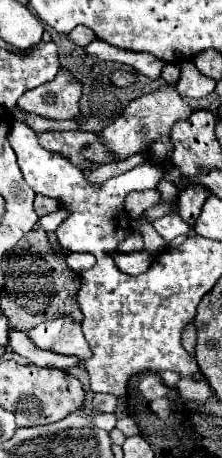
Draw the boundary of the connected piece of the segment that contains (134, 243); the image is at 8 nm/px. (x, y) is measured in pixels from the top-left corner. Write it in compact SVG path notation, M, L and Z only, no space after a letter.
M139 233L127 235L127 237L117 245L117 253L133 253L133 251L145 251L145 247L143 247L143 237L139 237Z

